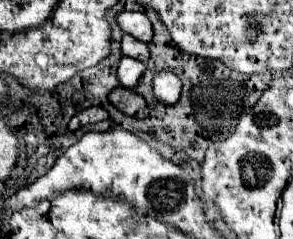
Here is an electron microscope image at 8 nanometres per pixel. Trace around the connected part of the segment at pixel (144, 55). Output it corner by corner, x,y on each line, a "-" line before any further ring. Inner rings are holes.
123,35
121,51
123,51
123,55
133,57
133,59
139,59
143,63
149,61
149,47
143,41
139,41
139,39
131,37
131,35

